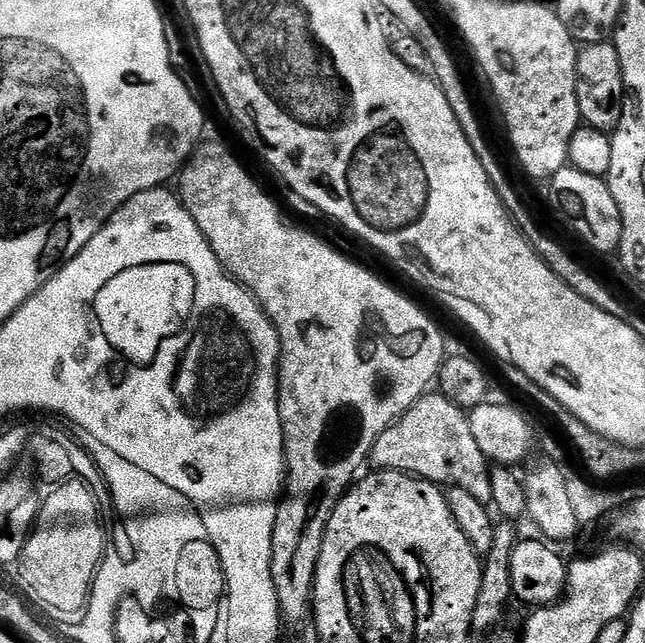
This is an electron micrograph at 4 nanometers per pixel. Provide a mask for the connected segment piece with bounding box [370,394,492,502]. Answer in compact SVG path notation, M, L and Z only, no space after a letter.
M425 394L375 437L370 460L380 470L407 472L429 484L468 490L474 498L492 500L489 461L484 459L470 430L465 409L443 394Z

